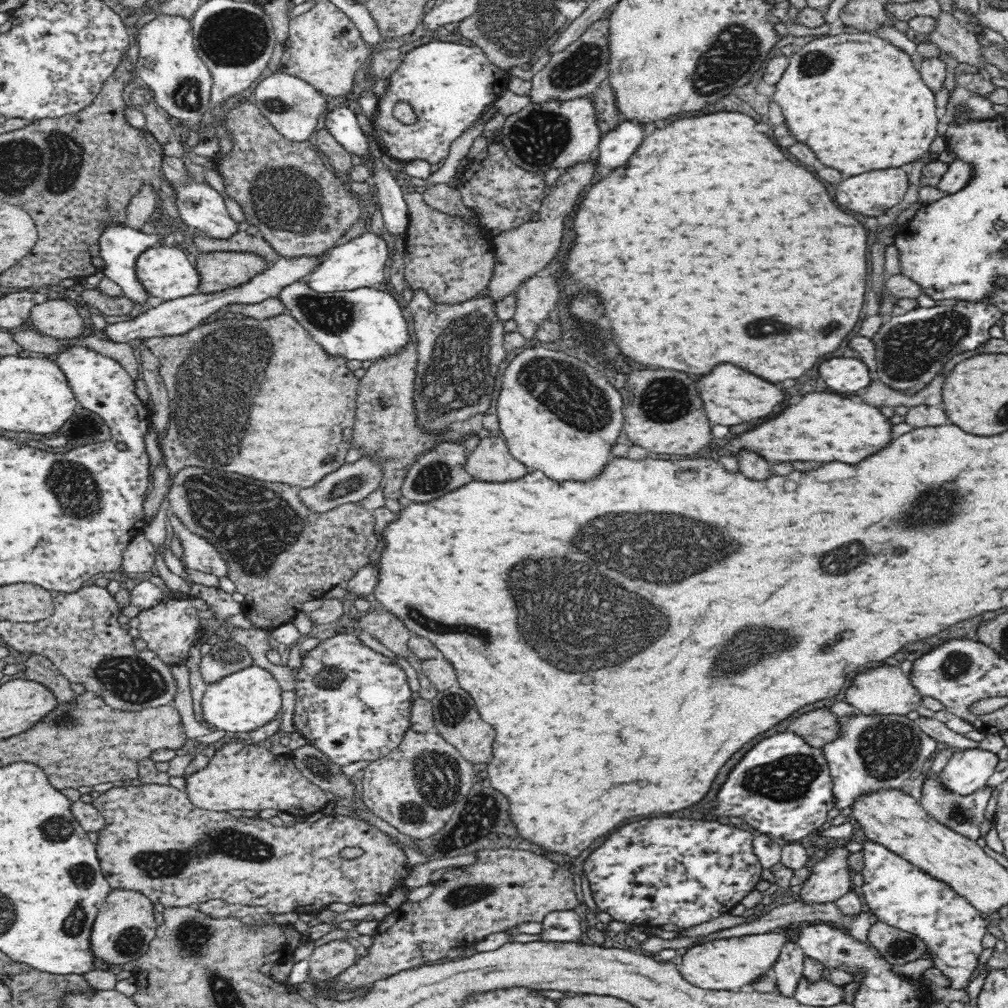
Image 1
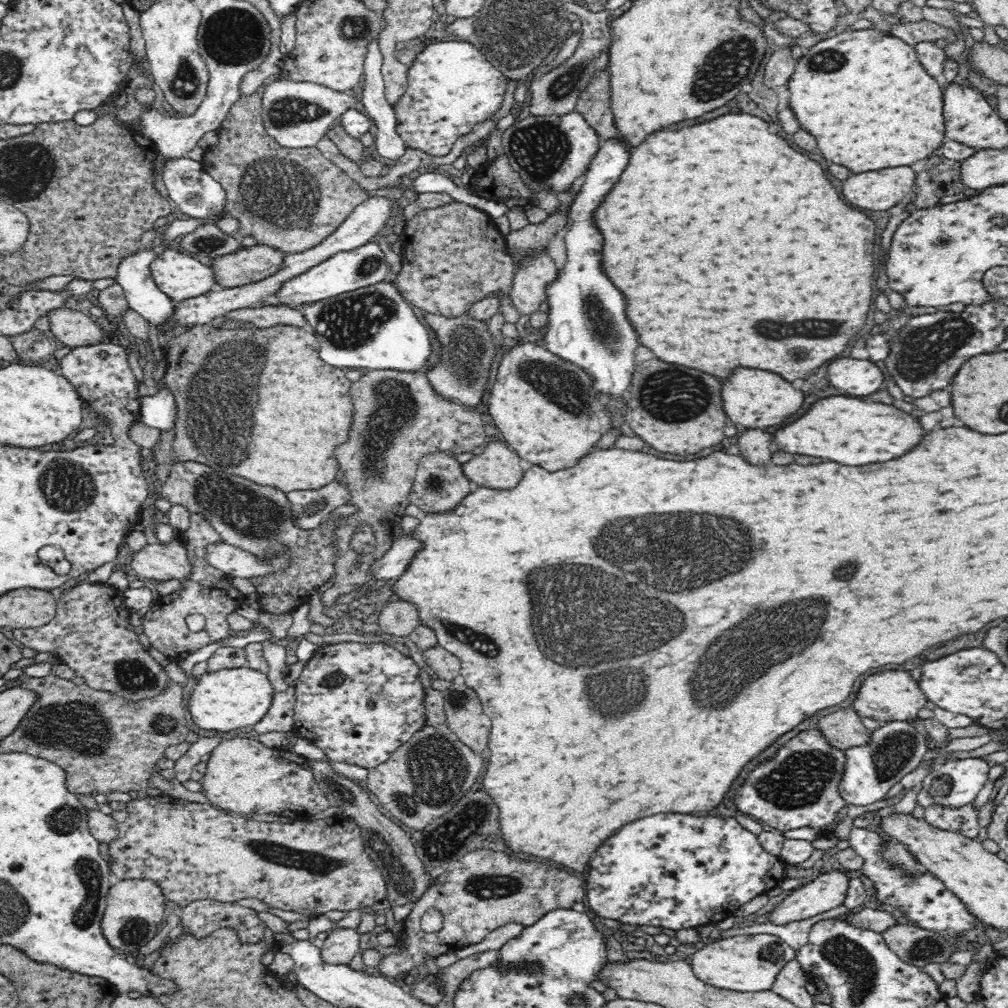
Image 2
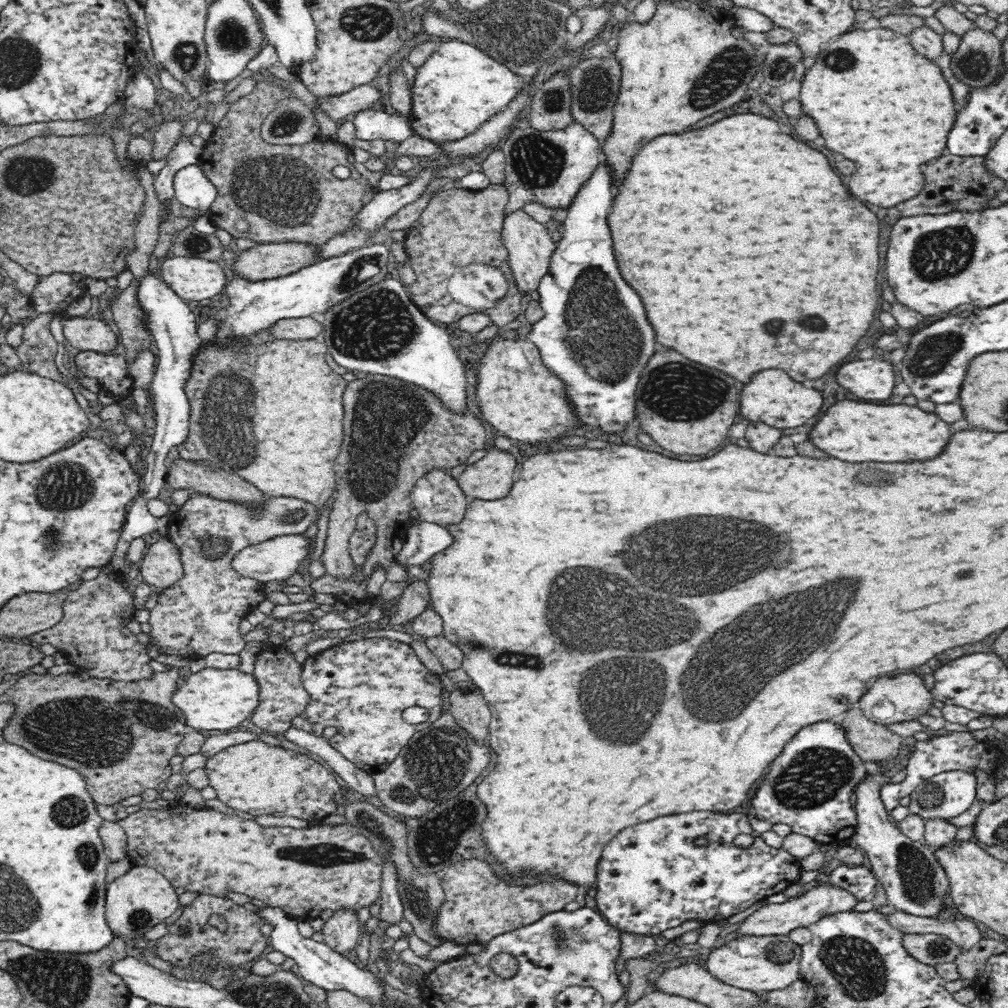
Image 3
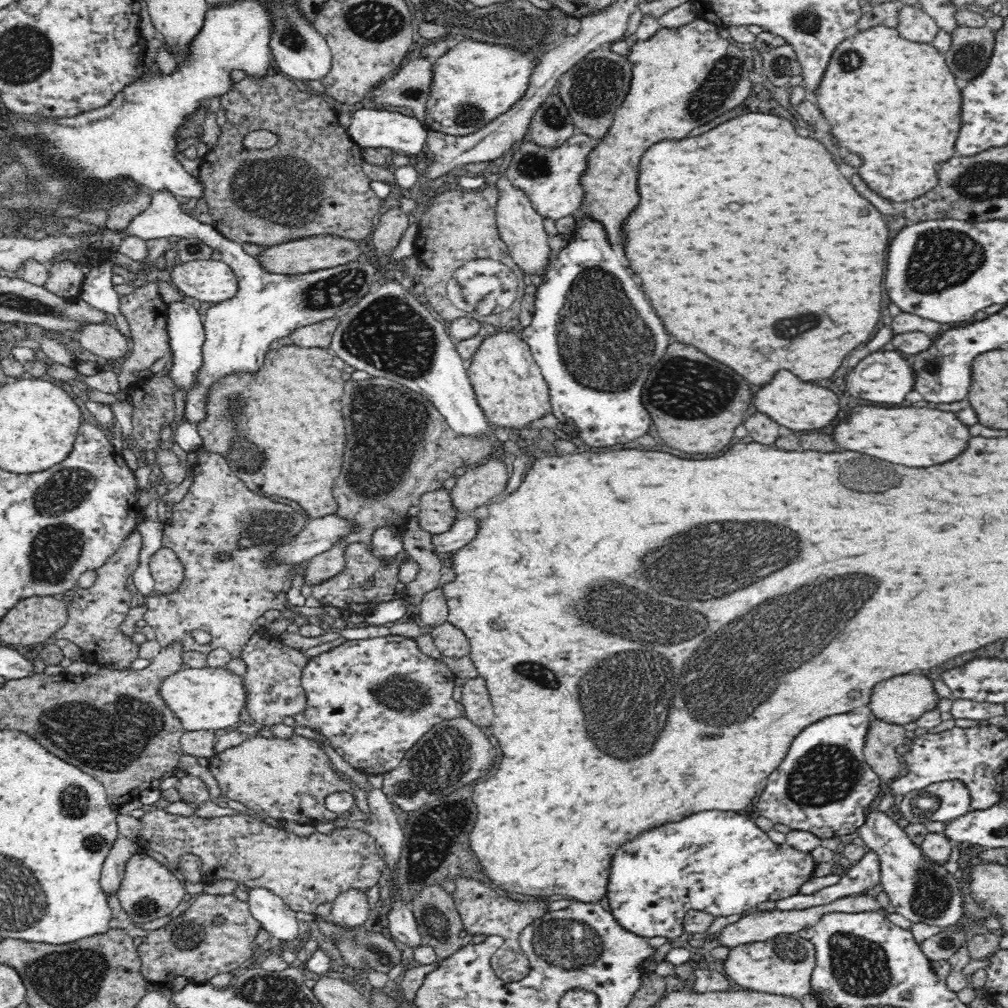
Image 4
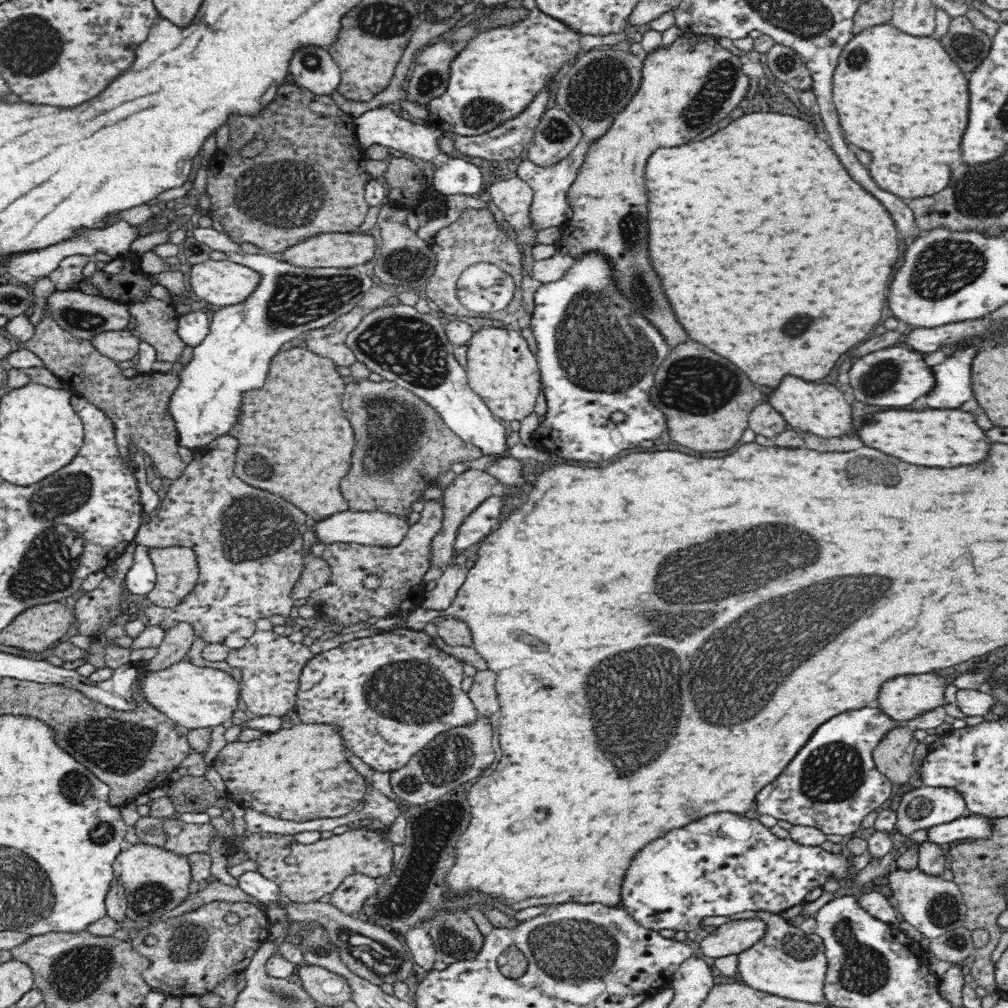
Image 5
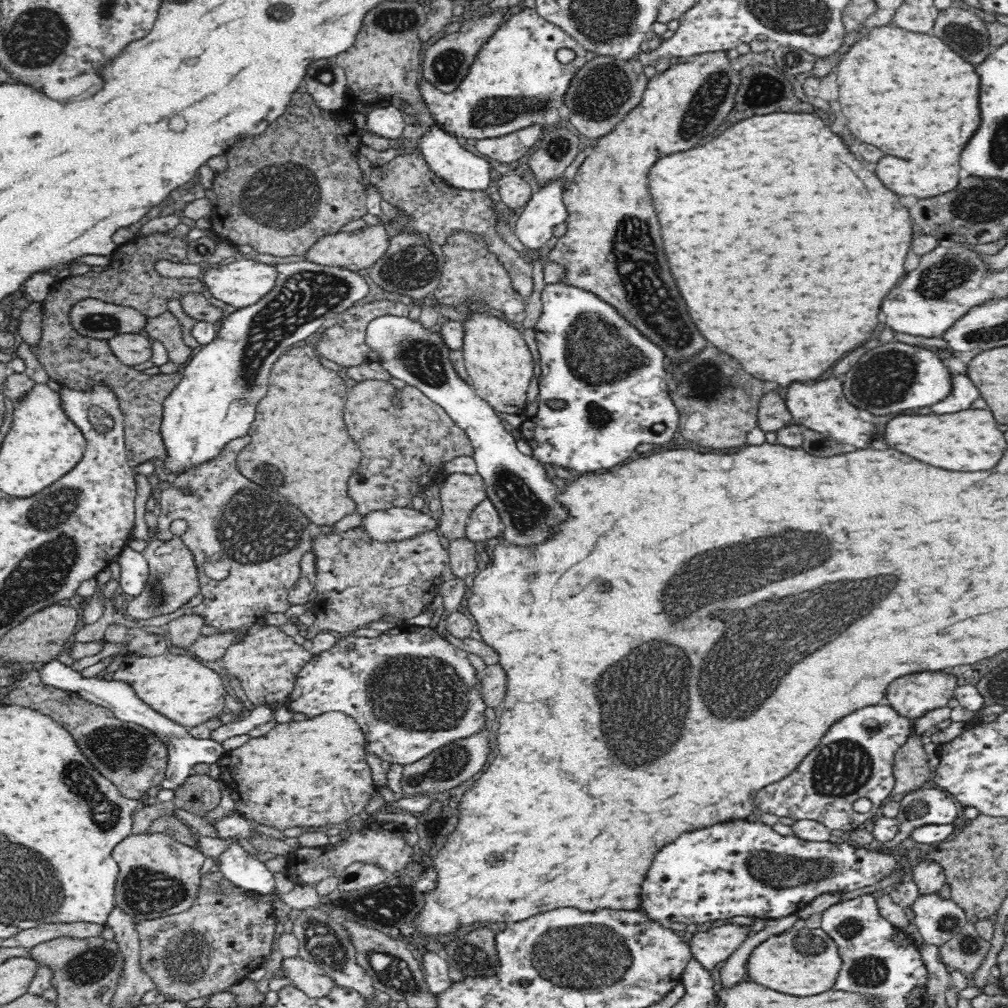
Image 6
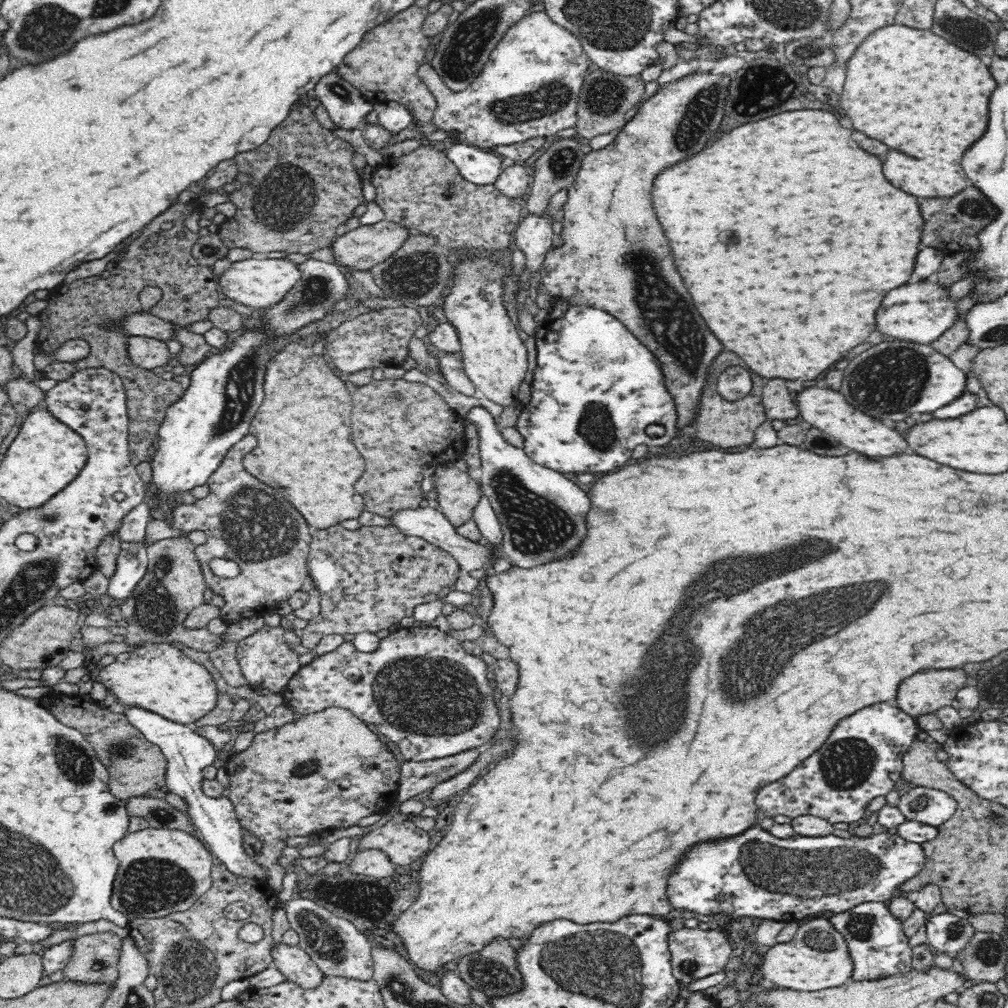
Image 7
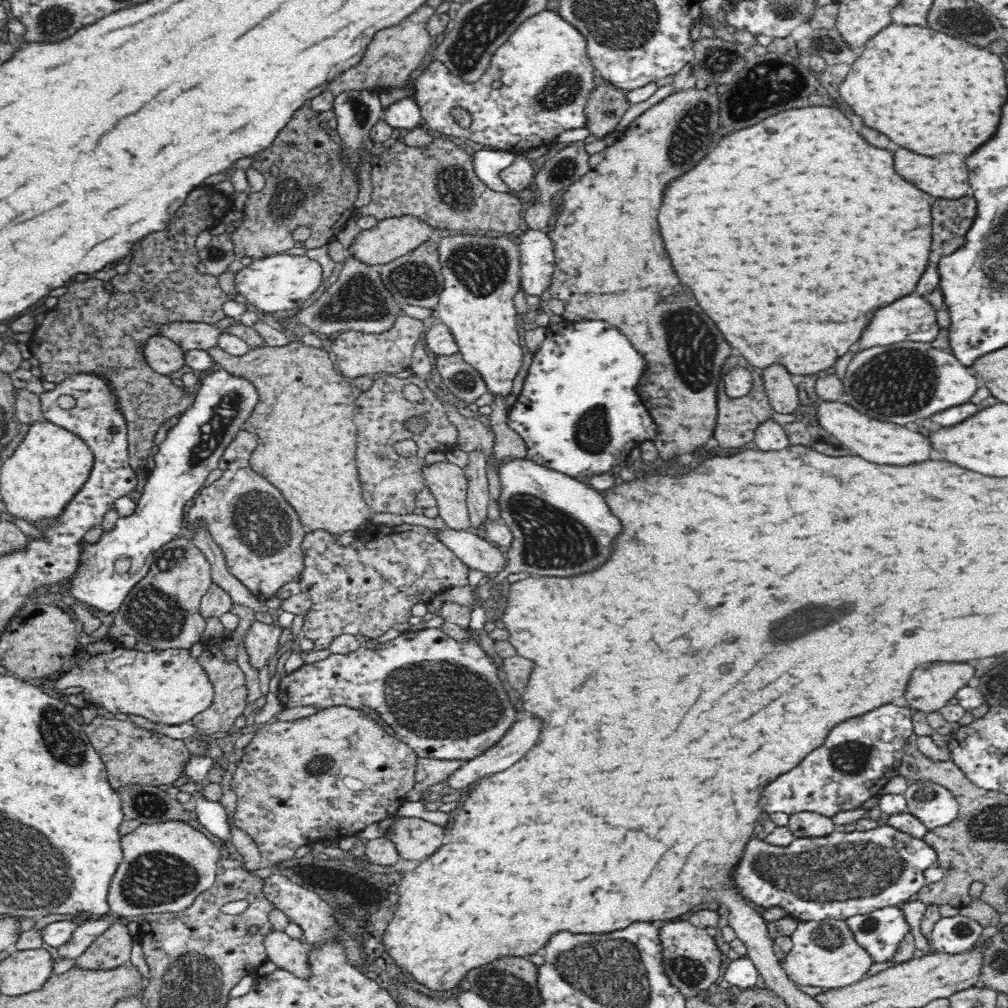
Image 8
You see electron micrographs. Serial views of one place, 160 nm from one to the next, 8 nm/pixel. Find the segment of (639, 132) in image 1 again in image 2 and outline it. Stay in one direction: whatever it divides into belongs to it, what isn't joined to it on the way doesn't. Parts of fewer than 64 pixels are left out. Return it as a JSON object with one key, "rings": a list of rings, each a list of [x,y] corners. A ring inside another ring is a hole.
{"rings":[[[618,138],[606,140],[575,188],[573,202],[566,208],[565,214],[564,266],[558,276],[546,285],[548,323],[542,338],[548,352],[580,366],[588,374],[591,387],[598,394],[612,398],[620,398],[630,390],[630,382],[636,372],[640,336],[628,318],[626,296],[604,272],[604,234],[594,220],[594,212],[608,196],[608,190],[616,186],[626,164],[628,152],[624,150],[623,143]]]}

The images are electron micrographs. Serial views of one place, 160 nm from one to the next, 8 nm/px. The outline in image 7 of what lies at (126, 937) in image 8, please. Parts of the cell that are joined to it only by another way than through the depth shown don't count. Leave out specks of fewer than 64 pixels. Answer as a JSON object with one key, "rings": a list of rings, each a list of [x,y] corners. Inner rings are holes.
{"rings":[[[102,932],[76,938],[70,962],[62,969],[66,979],[75,981],[116,982],[123,938]]]}

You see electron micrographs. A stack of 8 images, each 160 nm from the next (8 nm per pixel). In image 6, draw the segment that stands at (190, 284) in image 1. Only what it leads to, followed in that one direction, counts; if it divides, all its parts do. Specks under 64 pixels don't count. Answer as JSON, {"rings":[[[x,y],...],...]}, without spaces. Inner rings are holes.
{"rings":[[[238,258],[235,262],[210,268],[204,273],[203,280],[206,280],[207,291],[211,296],[237,309],[246,309],[260,303],[262,298],[270,295],[273,289],[277,287],[279,277],[280,273],[274,264]]]}

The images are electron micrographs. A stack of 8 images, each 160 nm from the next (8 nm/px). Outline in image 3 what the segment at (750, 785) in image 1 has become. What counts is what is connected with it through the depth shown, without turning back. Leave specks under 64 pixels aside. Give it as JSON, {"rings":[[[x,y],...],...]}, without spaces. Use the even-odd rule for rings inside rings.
{"rings":[[[840,719],[820,721],[802,727],[788,742],[782,756],[770,766],[764,782],[751,800],[751,806],[756,811],[756,818],[762,821],[773,825],[787,824],[792,832],[810,836],[818,843],[839,844],[856,832],[857,813],[852,796],[868,774],[866,764],[850,745],[848,731]]]}

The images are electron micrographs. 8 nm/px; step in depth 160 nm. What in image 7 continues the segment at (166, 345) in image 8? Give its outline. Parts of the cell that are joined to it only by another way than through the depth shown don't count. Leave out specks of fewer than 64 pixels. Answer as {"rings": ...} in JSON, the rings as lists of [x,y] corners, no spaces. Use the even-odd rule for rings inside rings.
{"rings":[[[129,336],[124,338],[129,342],[130,359],[136,366],[146,371],[166,366],[173,354],[168,350],[166,342],[146,336]]]}

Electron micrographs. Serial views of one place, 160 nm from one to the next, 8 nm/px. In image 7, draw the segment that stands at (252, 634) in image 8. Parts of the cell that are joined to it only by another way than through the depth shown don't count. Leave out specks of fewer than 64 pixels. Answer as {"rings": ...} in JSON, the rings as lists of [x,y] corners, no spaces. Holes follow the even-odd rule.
{"rings":[[[264,625],[253,635],[243,638],[236,648],[238,663],[242,667],[242,673],[248,680],[248,685],[262,692],[278,693],[287,685],[287,682],[296,674],[300,667],[300,655],[290,648],[284,639],[284,629]]]}

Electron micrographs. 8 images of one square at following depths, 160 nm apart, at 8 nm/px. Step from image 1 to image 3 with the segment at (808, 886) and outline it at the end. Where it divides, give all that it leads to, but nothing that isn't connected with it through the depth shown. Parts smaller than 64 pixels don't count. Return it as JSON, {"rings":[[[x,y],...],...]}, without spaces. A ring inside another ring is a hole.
{"rings":[[[828,884],[807,887],[802,894],[786,903],[768,903],[740,922],[732,936],[780,936],[786,937],[798,928],[806,928],[837,912],[848,912],[856,908],[859,899],[844,889],[830,887]]]}

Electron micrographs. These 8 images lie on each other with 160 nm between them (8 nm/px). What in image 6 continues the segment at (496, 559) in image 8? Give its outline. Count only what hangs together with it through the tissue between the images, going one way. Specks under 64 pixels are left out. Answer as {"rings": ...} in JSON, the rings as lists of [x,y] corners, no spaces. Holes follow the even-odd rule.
{"rings":[[[392,507],[386,510],[380,510],[376,512],[370,512],[370,514],[364,515],[364,522],[362,527],[368,531],[368,535],[372,535],[374,539],[380,541],[401,541],[414,536],[425,535],[426,532],[435,532],[440,529],[440,522],[436,520],[435,514],[430,516],[424,514],[422,510],[416,510],[416,508],[410,507]]]}

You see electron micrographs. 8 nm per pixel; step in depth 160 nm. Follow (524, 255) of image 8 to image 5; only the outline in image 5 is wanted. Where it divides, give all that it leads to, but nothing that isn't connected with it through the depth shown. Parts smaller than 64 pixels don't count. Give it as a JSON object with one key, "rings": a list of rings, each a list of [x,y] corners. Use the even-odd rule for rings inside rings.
{"rings":[[[583,139],[578,142],[577,147],[574,148],[568,158],[560,160],[558,164],[548,168],[540,168],[530,162],[529,159],[521,161],[517,166],[516,176],[526,181],[533,190],[533,201],[529,206],[529,228],[534,232],[537,233],[540,230],[546,230],[546,228],[552,228],[552,226],[556,225],[562,226],[564,222],[570,220],[572,210],[566,200],[566,193],[575,181],[578,170],[586,158],[589,146],[590,142]]]}

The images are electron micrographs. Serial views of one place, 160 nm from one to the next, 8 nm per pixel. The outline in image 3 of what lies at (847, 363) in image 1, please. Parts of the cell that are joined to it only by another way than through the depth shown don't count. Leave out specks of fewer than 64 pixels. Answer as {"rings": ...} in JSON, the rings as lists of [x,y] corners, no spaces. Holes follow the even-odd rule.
{"rings":[[[870,358],[844,364],[838,382],[862,400],[890,400],[896,388],[896,369],[884,358]]]}

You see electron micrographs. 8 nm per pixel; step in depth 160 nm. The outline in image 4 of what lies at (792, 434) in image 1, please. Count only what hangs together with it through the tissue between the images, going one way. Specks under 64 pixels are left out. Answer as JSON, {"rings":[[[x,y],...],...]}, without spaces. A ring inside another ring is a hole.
{"rings":[[[858,406],[852,410],[848,420],[840,420],[836,426],[836,442],[848,450],[878,456],[882,460],[926,468],[944,464],[958,458],[970,446],[970,430],[954,412],[932,410],[932,408],[876,408]]]}

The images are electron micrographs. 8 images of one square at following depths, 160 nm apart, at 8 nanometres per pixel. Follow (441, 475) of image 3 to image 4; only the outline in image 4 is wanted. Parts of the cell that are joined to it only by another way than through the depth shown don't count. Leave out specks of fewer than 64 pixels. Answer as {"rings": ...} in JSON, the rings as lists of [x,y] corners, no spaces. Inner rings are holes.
{"rings":[[[443,487],[423,494],[418,506],[417,526],[431,535],[446,532],[460,516],[454,510],[449,491]]]}

